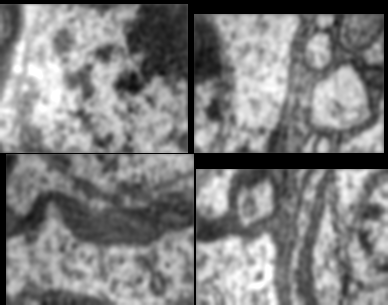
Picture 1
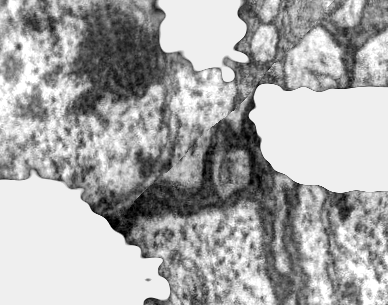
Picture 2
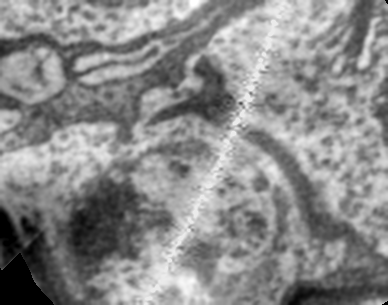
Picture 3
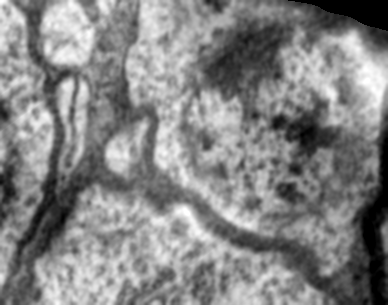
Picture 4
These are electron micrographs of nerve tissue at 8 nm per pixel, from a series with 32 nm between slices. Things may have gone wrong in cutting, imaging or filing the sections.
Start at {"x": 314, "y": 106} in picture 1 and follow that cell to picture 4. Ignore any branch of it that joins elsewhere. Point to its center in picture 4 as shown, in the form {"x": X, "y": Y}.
{"x": 61, "y": 18}

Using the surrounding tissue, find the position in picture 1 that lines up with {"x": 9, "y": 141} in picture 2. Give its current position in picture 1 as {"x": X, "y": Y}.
{"x": 56, "y": 112}

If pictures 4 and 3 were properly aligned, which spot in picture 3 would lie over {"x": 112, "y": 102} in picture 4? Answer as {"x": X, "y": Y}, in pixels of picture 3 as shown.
{"x": 104, "y": 105}

